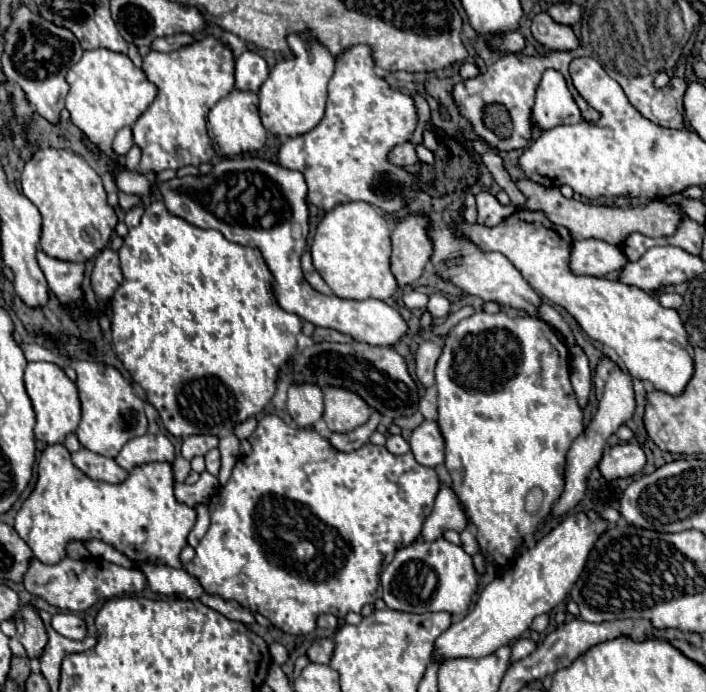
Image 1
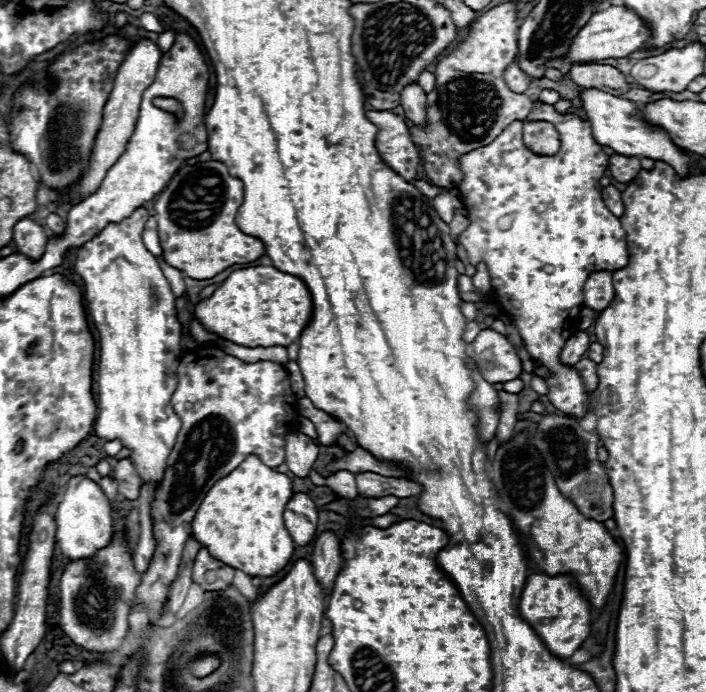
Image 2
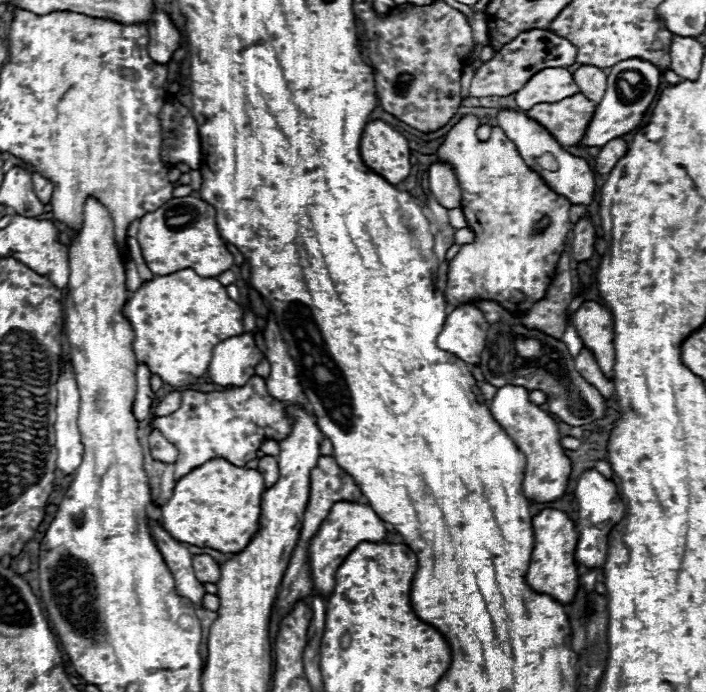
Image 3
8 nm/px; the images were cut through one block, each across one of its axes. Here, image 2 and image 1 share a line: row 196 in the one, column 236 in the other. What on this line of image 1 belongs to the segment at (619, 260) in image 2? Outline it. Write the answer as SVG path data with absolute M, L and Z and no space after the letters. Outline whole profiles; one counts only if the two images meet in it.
M268 414L258 422L258 428L254 430L254 436L248 438L248 442L252 446L252 452L236 462L232 476L226 482L226 502L224 502L224 486L218 488L218 492L210 498L208 510L210 510L212 524L210 524L206 536L202 538L202 542L196 546L196 556L192 558L192 562L188 562L184 566L184 570L200 582L200 586L204 588L206 594L220 596L222 600L236 600L240 606L268 618L282 632L296 634L296 636L310 634L316 628L316 620L320 614L334 614L336 618L344 618L348 612L360 612L364 604L374 602L374 592L380 584L382 560L388 554L388 550L398 550L398 548L412 544L422 532L422 524L432 510L436 492L440 490L440 480L438 480L436 472L428 466L418 464L416 458L412 456L412 452L394 456L386 450L386 446L376 446L372 442L364 444L362 448L358 448L354 452L340 452L324 436L320 436L314 428L290 426L274 414Z

